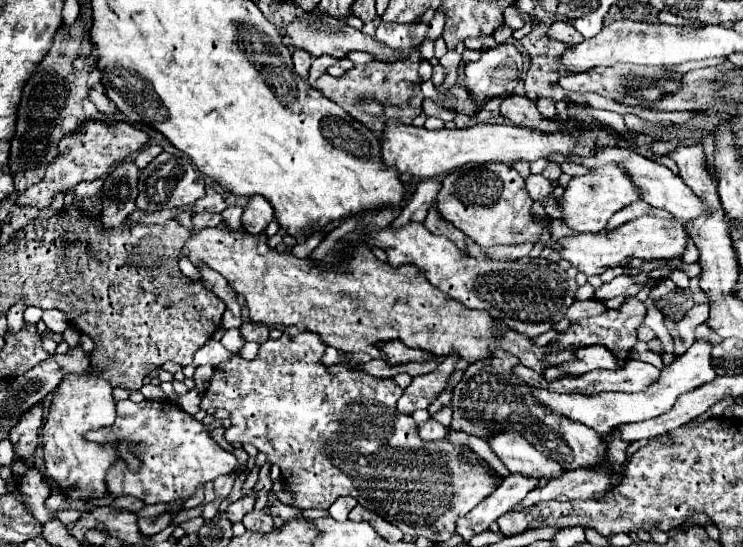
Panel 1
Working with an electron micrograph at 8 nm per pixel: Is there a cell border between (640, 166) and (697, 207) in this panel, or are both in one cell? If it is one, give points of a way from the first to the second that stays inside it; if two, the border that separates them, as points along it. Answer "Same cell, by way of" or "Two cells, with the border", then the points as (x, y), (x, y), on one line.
Same cell, by way of (665, 181)

